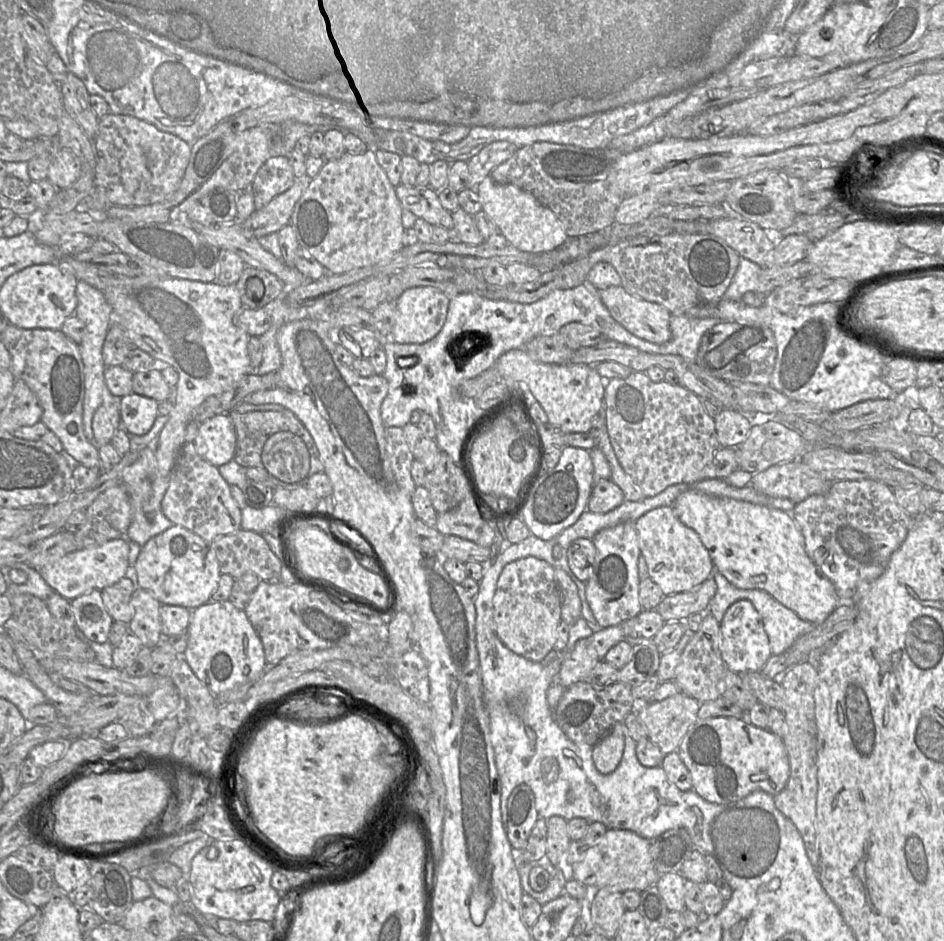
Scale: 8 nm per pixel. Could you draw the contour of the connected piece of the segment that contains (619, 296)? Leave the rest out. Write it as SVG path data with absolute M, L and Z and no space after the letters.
M621 285L598 291L612 317L635 336L656 344L671 339L671 313L661 304L627 292Z

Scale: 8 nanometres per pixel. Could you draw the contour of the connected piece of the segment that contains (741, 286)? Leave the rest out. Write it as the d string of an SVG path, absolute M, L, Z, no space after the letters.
M740 257L737 270L723 298L741 301L742 296L748 291L768 294L773 289L760 281L760 271L760 266Z

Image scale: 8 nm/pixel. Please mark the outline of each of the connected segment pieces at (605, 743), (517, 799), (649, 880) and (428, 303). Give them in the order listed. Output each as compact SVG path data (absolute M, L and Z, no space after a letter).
M616 723L597 744L593 746L592 758L601 774L612 773L619 765L624 752L624 723Z
M520 784L513 789L507 800L507 813L507 838L514 850L523 850L539 818L534 793L527 784Z
M608 829L597 844L589 846L582 861L572 864L572 878L590 889L608 888L619 892L644 891L656 885L660 874L654 868L649 840L624 829Z
M430 286L412 287L396 300L396 320L389 339L399 344L423 344L433 339L443 328L450 297Z

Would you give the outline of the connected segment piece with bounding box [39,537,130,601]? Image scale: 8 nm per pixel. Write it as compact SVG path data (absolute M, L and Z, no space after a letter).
M120 537L98 546L80 548L68 553L42 567L39 573L53 591L71 601L93 590L102 590L125 577L129 552L129 540Z

